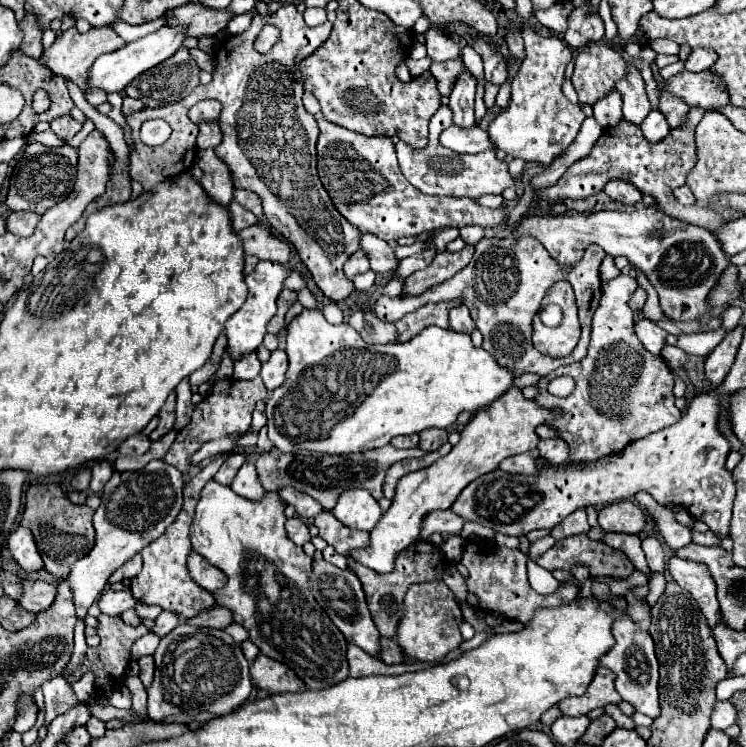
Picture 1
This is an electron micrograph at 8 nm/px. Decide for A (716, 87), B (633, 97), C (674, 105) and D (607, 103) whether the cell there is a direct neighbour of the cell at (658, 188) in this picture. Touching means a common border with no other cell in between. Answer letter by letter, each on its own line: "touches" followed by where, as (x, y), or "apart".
A: touches (698, 107)
B: touches (630, 122)
C: touches (685, 121)
D: touches (613, 126)

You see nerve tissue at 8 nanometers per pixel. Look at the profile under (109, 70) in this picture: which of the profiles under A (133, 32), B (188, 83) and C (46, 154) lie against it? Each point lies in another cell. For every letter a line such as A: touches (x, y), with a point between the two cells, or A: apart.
A: touches (147, 34)
B: touches (151, 67)
C: apart

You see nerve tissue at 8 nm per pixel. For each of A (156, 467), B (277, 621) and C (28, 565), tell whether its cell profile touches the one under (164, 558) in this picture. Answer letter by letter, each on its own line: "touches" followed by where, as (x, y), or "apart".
A: touches (170, 523)
B: touches (193, 513)
C: apart

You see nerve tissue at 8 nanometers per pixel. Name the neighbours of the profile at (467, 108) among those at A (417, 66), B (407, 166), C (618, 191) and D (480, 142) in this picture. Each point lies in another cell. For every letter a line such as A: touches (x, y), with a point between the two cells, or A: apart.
A: apart
B: touches (451, 113)
C: apart
D: touches (462, 127)

